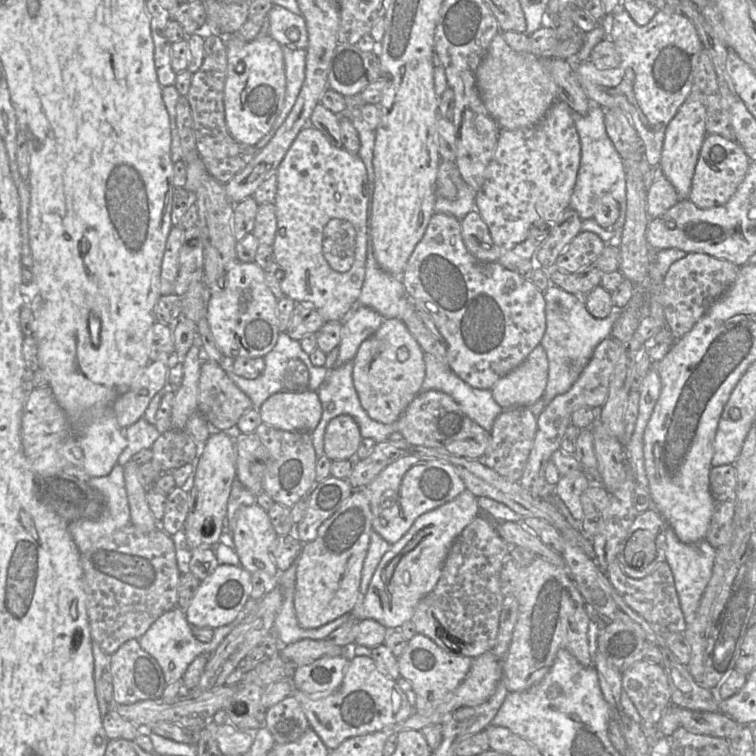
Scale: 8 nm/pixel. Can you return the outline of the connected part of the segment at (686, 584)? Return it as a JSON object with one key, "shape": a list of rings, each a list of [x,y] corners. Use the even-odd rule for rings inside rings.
{"shape":[[[667,524],[666,531],[666,562],[671,568],[674,583],[678,594],[680,607],[687,625],[691,624],[696,616],[702,595],[712,576],[712,569],[716,555],[716,548],[707,541],[687,544],[681,542],[674,530]]]}

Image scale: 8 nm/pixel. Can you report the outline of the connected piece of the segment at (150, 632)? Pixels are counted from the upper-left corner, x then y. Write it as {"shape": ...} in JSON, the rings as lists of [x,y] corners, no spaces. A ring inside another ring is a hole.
{"shape":[[[178,606],[162,614],[138,639],[140,647],[150,654],[160,665],[167,685],[183,678],[190,663],[200,654],[212,654],[224,638],[245,618],[245,612],[238,614],[230,624],[213,629],[214,634],[210,642],[200,642],[187,622],[184,611]]]}

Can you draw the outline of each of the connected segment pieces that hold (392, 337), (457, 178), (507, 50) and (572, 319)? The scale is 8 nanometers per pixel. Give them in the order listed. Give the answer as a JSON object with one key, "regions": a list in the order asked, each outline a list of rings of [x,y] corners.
{"regions":[[[[400,318],[384,319],[381,326],[362,342],[353,359],[353,385],[368,416],[392,424],[421,392],[426,374],[424,351]]],[[[457,166],[451,169],[450,178],[457,186],[457,197],[450,200],[437,196],[434,203],[434,213],[452,215],[461,220],[475,209],[476,192],[462,179]]],[[[501,31],[491,40],[485,56],[477,67],[475,78],[476,87],[484,106],[501,129],[515,130],[534,126],[557,100],[556,85],[545,70],[541,59],[532,53],[514,51],[504,40]]],[[[552,284],[544,291],[544,299],[546,329],[540,344],[546,351],[549,365],[547,385],[542,397],[545,406],[575,383],[596,346],[611,336],[613,324],[622,308],[615,308],[606,318],[595,318],[587,311],[583,296],[576,296]]]]}

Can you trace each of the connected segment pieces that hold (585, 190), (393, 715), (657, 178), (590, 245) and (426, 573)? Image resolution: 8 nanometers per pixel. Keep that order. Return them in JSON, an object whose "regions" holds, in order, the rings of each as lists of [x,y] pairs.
{"regions":[[[[591,101],[589,111],[586,115],[580,115],[572,111],[581,145],[581,159],[569,207],[575,210],[582,220],[593,218],[594,197],[610,193],[619,204],[620,214],[617,221],[605,229],[615,231],[616,235],[622,236],[626,214],[626,177],[624,163],[607,135],[604,114],[605,109],[596,102]]],[[[356,656],[350,660],[341,686],[328,695],[309,695],[295,688],[291,695],[297,699],[310,727],[329,750],[336,749],[348,738],[403,722],[415,712],[396,680],[380,672],[371,656]]],[[[658,165],[652,171],[652,182],[647,190],[646,209],[652,218],[659,217],[679,201],[679,196]]],[[[581,231],[557,257],[555,268],[574,273],[591,264],[603,251],[606,243],[593,232]]],[[[465,489],[453,500],[420,515],[408,532],[399,541],[392,544],[382,556],[366,594],[360,594],[359,600],[351,611],[351,616],[358,621],[373,619],[386,629],[399,629],[405,622],[411,621],[419,601],[436,586],[453,542],[463,529],[480,514],[484,513],[479,507],[477,497]]]]}

